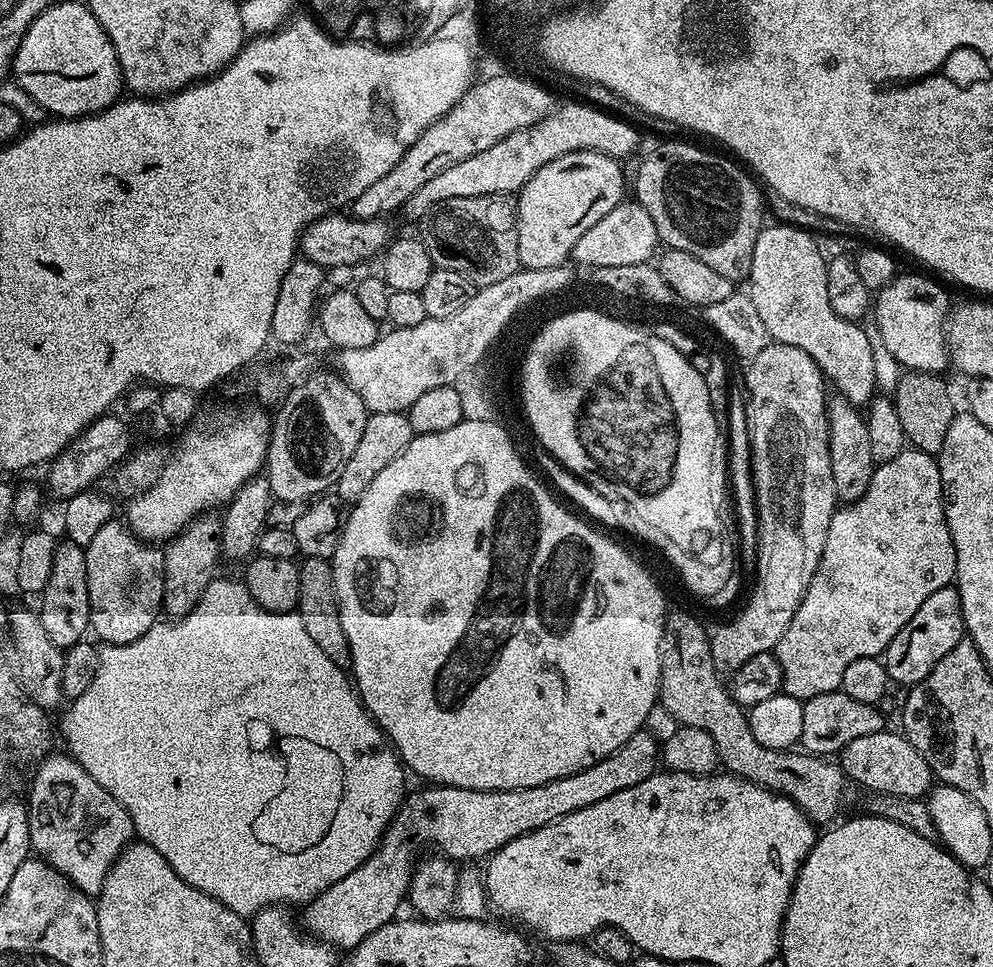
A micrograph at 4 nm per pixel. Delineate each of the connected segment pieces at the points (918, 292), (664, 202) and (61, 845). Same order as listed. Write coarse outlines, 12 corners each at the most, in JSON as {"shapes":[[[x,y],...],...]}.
{"shapes":[[[933,277],[874,296],[875,331],[901,369],[949,367],[950,303]],[[680,138],[634,193],[660,244],[747,281],[761,185]],[[71,755],[26,795],[32,852],[95,898],[132,819]]]}

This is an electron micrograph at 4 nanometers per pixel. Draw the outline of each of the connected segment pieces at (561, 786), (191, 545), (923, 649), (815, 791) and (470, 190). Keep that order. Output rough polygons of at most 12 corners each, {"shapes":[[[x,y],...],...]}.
{"shapes":[[[635,732],[578,774],[509,792],[424,786],[358,870],[307,901],[337,950],[397,919],[420,844],[453,862],[655,776]],[[196,517],[167,541],[165,617],[198,606],[222,561],[221,521]],[[955,587],[934,590],[882,653],[915,686],[965,639]],[[671,613],[659,707],[706,730],[731,775],[790,797],[817,826],[850,781],[831,759],[750,734],[709,629]],[[588,102],[442,170],[404,203],[420,222],[446,198],[519,193],[578,150],[623,161],[635,123]]]}

